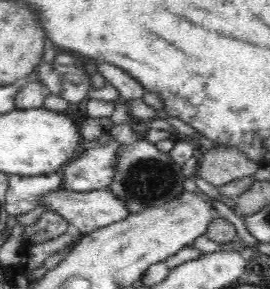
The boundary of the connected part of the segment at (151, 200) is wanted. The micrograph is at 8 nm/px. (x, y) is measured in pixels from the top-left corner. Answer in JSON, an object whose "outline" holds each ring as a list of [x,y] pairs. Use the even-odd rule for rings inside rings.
{"outline":[[[130,115],[129,121],[112,124],[109,130],[109,134],[120,143],[120,150],[118,150],[118,160],[116,160],[116,174],[108,190],[127,205],[131,214],[172,202],[184,192],[182,184],[187,178],[182,173],[182,167],[172,160],[169,153],[161,152],[146,138],[138,138],[138,133],[132,129],[135,120]]]}

